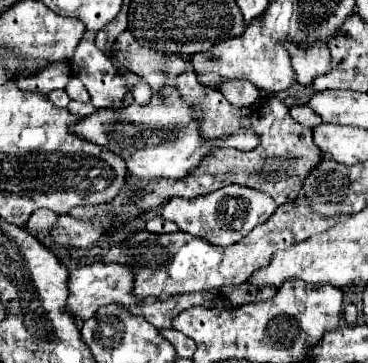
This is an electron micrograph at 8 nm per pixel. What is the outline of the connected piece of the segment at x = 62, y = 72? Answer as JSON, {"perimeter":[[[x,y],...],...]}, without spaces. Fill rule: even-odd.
{"perimeter":[[[55,63],[45,67],[41,73],[33,75],[33,77],[21,77],[19,79],[19,89],[31,93],[43,93],[49,95],[55,89],[63,89],[67,85],[67,81],[71,79],[71,69],[67,63]]]}

